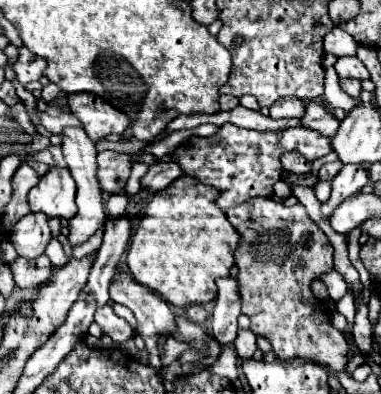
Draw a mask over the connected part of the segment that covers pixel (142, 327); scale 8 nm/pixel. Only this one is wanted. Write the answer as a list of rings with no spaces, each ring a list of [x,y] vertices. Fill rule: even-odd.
[[[120,273],[112,277],[110,283],[110,299],[114,303],[126,305],[136,321],[136,333],[144,339],[146,351],[148,351],[148,363],[152,363],[152,351],[158,341],[158,333],[170,333],[174,329],[174,315],[164,299],[152,293],[152,289],[138,285],[130,275]]]

